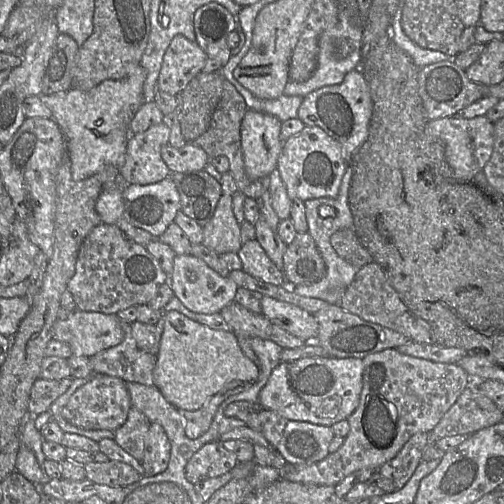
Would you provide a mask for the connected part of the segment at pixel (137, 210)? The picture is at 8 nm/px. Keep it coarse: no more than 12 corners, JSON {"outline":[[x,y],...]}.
{"outline":[[170,176],[124,184],[124,219],[154,238],[181,210]]}

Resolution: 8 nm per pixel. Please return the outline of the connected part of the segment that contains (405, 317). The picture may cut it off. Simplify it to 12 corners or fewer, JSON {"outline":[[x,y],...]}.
{"outline":[[372,261],[355,274],[339,305],[434,344],[428,323],[415,315]]}

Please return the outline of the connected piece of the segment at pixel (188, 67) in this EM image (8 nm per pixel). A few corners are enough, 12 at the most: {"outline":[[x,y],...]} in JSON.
{"outline":[[176,35],[157,84],[179,96],[207,58],[196,41]]}

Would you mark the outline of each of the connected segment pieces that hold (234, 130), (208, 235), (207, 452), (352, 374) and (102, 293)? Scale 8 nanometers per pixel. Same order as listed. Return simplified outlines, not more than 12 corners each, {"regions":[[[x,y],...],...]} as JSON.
{"regions":[[[224,79],[207,131],[192,143],[229,159],[239,192],[258,199],[269,177],[245,171],[244,97]],[[222,194],[203,242],[218,255],[242,246],[233,195]],[[222,441],[191,456],[185,477],[195,485],[230,472],[235,453]],[[363,359],[281,362],[262,408],[332,426],[359,405]],[[118,226],[86,236],[67,284],[77,309],[149,303],[167,276]]]}

